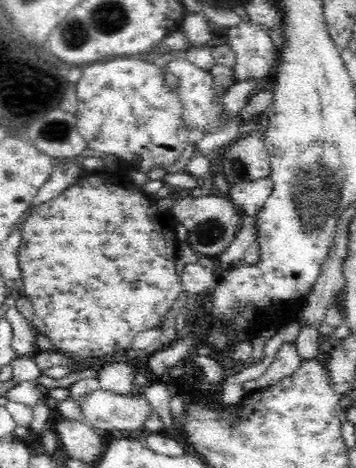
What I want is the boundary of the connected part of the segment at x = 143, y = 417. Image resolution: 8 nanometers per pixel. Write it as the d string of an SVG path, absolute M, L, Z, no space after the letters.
M99 389L79 398L82 419L95 429L139 430L154 412L143 396L118 395Z

